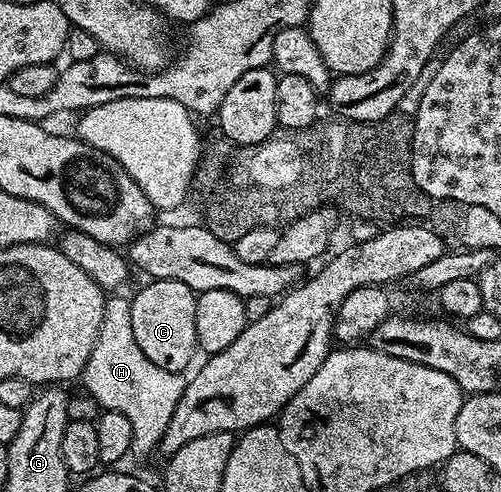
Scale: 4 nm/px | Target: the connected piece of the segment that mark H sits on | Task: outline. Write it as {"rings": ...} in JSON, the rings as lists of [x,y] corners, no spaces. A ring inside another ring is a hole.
{"rings":[[[111,296],[106,299],[100,332],[85,363],[81,382],[104,411],[126,415],[132,432],[130,455],[145,458],[156,451],[175,406],[182,397],[187,378],[184,373],[160,369],[143,354],[131,329],[130,299]]]}

